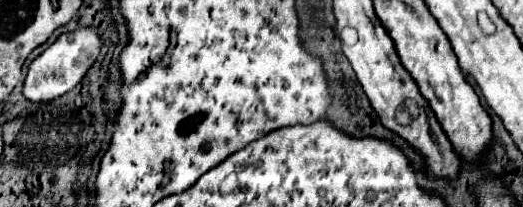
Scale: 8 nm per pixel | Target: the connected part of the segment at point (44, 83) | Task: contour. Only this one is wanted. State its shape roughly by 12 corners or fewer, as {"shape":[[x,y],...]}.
{"shape":[[95,29],[59,35],[31,61],[25,99],[73,89],[97,59]]}

